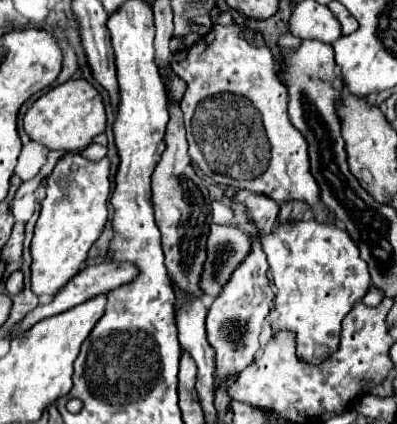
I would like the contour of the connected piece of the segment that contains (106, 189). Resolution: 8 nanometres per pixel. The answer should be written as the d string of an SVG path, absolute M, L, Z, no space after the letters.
M83 155L63 157L47 177L47 197L31 241L31 291L37 297L53 297L87 259L87 251L107 223L107 199L111 193L109 159L89 161Z

